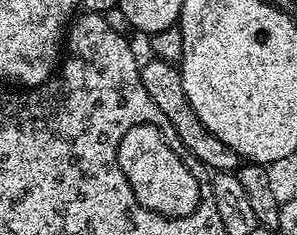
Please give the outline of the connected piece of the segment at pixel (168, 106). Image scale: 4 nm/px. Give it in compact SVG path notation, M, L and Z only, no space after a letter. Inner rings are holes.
M149 58L146 64L144 61L140 65L140 70L143 90L147 90L151 102L155 102L155 106L159 106L161 113L167 117L167 122L171 122L171 126L175 126L175 134L179 134L179 142L183 142L183 146L187 146L187 150L191 150L191 154L195 154L195 158L199 158L199 162L204 168L208 168L210 173L236 173L243 164L240 154L231 150L231 146L219 142L219 138L215 138L215 134L211 134L207 130L207 126L203 126L203 122L199 122L199 114L195 114L191 102L187 102L187 90L183 90L180 67L156 58Z

